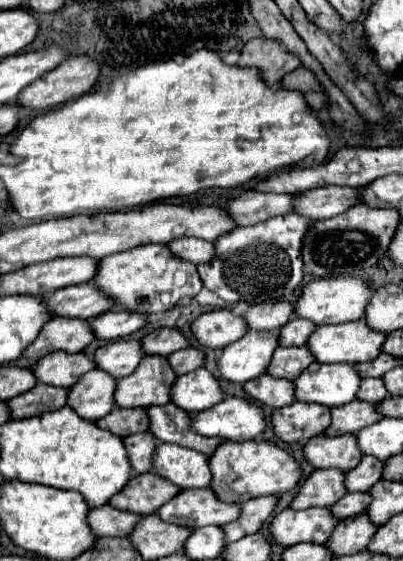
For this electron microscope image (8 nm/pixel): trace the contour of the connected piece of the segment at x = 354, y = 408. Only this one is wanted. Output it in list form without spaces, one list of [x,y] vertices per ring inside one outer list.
[[[354,399],[352,403],[346,403],[344,407],[332,409],[332,423],[326,435],[344,435],[344,433],[356,433],[368,425],[374,425],[382,419],[378,413],[378,403],[368,403]]]

